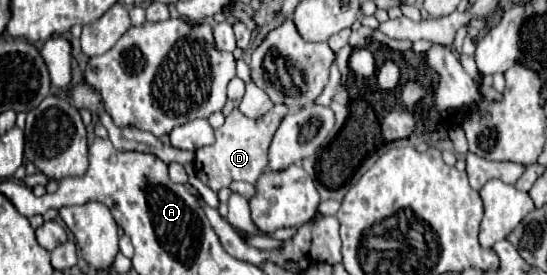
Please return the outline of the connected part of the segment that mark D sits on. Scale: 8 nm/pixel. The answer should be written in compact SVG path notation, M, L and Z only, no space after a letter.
M279 104L273 106L263 118L251 120L239 110L233 110L221 128L215 130L215 144L203 146L195 152L195 174L197 178L207 184L213 192L219 192L221 188L229 186L235 180L245 180L255 184L261 172L267 168L267 148L271 144L271 138L281 124L283 116L287 114L287 106Z

